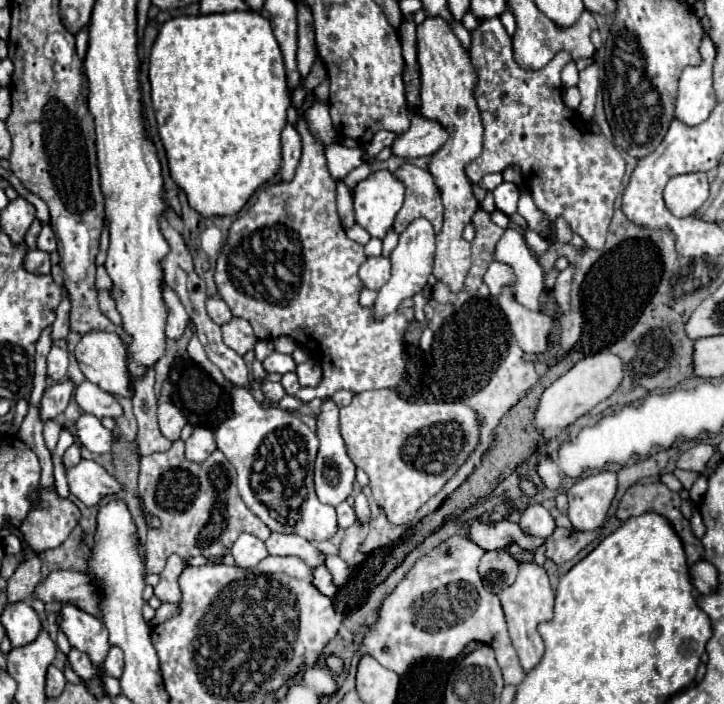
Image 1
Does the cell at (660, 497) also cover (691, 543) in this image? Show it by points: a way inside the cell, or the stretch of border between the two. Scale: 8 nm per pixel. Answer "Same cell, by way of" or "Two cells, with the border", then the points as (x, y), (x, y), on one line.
Same cell, by way of (673, 514)

